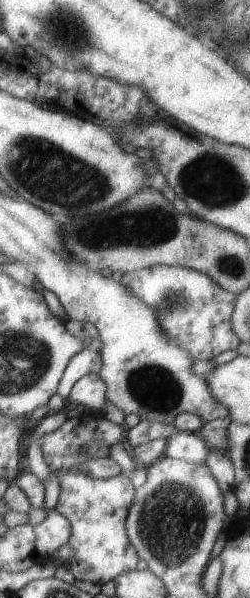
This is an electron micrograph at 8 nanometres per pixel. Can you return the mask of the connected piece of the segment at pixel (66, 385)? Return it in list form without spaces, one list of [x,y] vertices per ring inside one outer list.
[[[94,342],[92,346],[83,349],[69,361],[64,375],[61,377],[58,394],[63,400],[67,398],[79,379],[84,376],[99,374],[101,365],[102,360],[97,349],[97,342]]]

